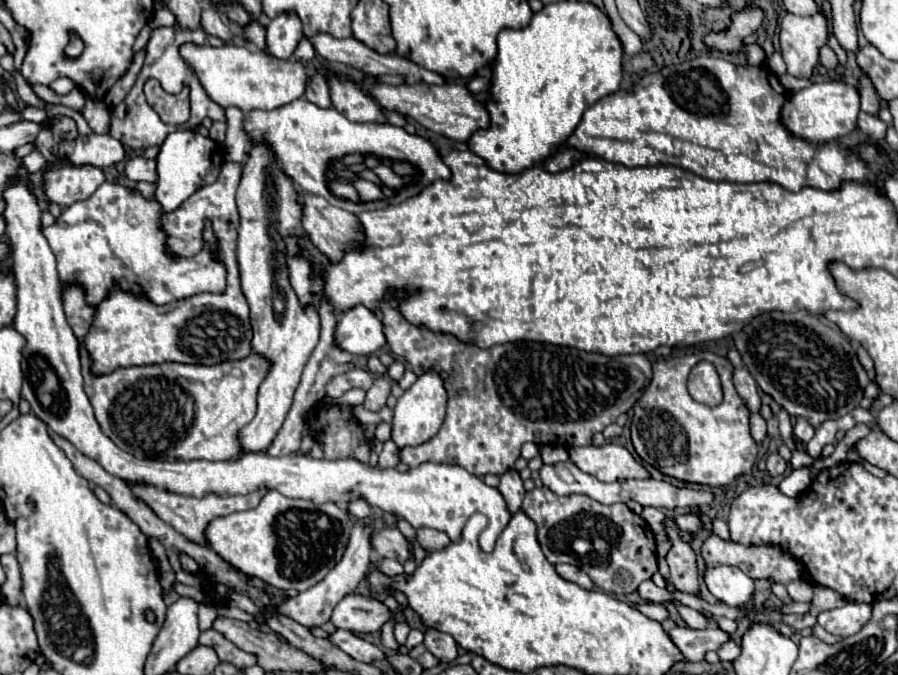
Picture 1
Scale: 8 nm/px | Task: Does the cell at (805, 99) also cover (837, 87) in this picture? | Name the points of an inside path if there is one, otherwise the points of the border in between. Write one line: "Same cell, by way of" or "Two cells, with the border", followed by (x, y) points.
Same cell, by way of (821, 94)

